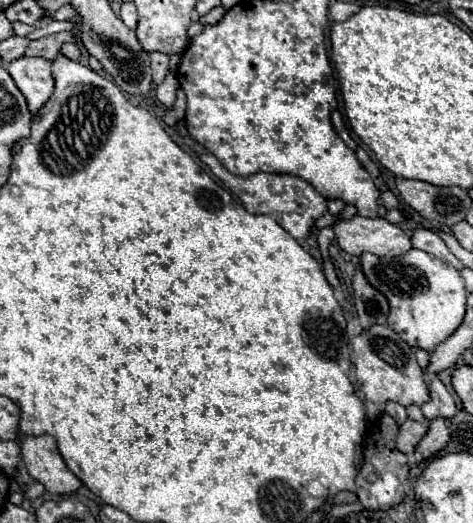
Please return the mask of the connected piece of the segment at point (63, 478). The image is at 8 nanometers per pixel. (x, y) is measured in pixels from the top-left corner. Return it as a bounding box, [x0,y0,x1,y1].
[22,434,82,494]

